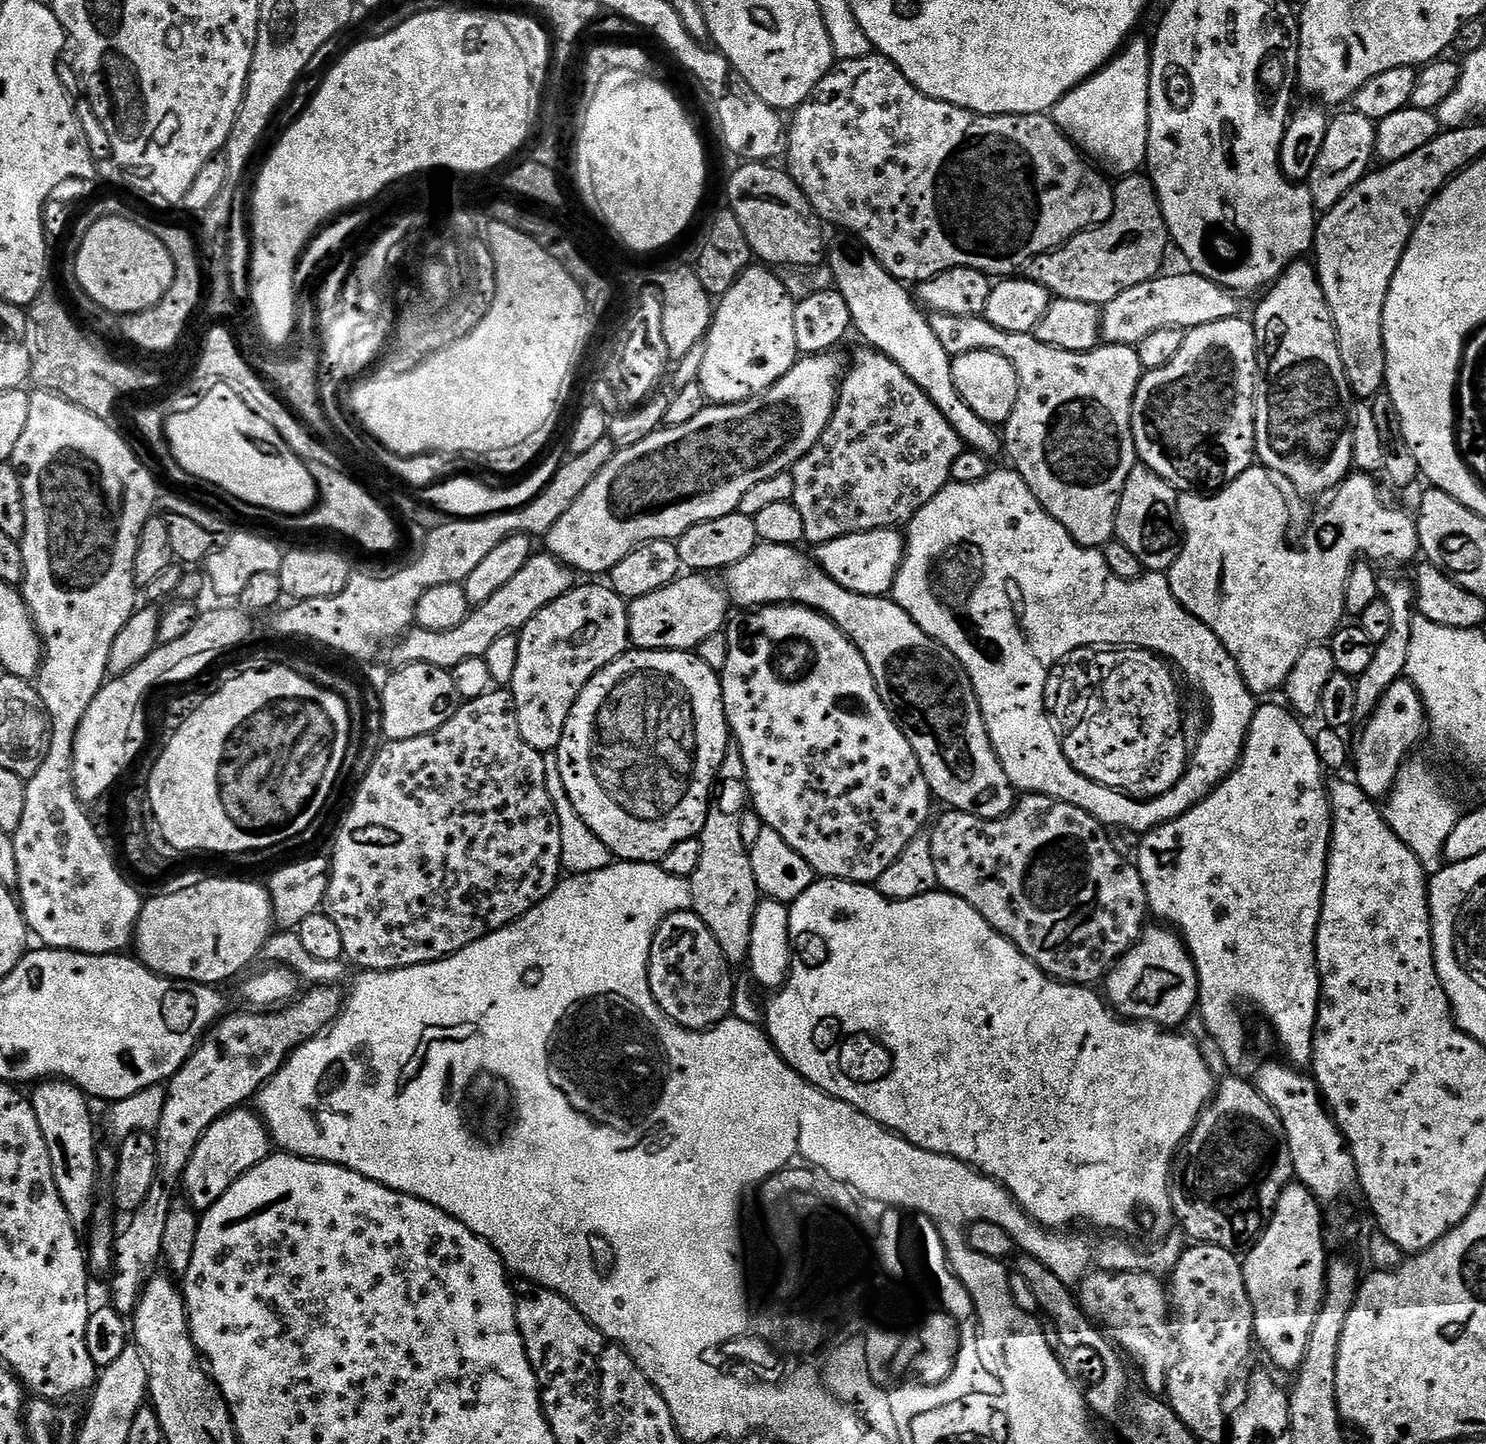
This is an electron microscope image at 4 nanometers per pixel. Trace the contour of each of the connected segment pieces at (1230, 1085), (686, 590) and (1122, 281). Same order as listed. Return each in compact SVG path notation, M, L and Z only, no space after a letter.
M1232 1074L1229 1080L1217 1083L1208 1105L1201 1112L1192 1135L1183 1145L1183 1154L1177 1155L1170 1181L1172 1211L1177 1225L1180 1224L1201 1244L1213 1244L1233 1250L1247 1250L1256 1243L1256 1237L1264 1231L1272 1211L1278 1206L1278 1198L1287 1184L1293 1183L1294 1173L1290 1146L1278 1114L1262 1098L1255 1083L1239 1080Z
M684 574L654 594L628 604L628 639L631 647L646 652L692 652L706 638L725 631L730 619L730 597L715 579L704 574Z
M1144 174L1123 177L1119 183L1120 185L1117 183L1114 188L1114 210L1106 223L1079 232L1052 252L1035 256L1026 266L1027 279L1047 288L1053 297L1103 306L1118 298L1122 290L1130 290L1130 286L1138 286L1138 282L1153 280L1155 276L1161 275L1163 268L1160 267L1164 264L1164 255L1167 254L1168 248L1170 249L1170 237L1160 209L1160 200L1156 197L1156 187Z

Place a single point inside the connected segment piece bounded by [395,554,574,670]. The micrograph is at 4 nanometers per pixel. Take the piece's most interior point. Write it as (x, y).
(544, 579)

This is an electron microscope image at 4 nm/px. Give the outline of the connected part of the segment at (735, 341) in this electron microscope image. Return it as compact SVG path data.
M749 266L736 279L726 295L719 297L712 313L712 325L706 337L706 358L703 359L698 383L712 404L737 404L761 396L774 382L782 379L795 366L798 353L794 342L794 310L797 301L782 286L775 271L768 266Z

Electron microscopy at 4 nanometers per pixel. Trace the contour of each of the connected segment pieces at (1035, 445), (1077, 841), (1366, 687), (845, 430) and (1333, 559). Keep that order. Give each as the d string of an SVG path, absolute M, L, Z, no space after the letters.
M933 312L928 316L928 321L934 330L934 334L938 337L938 342L942 342L942 347L945 348L946 354L950 357L961 356L967 352L997 352L1011 362L1018 374L1020 389L1018 390L1018 402L1014 406L1010 418L1002 426L1003 451L1006 456L1008 452L1009 458L1016 463L1013 464L1015 471L1019 472L1021 478L1032 487L1032 493L1038 498L1038 502L1067 530L1070 538L1074 538L1074 542L1078 542L1084 548L1103 549L1104 545L1110 543L1116 535L1116 515L1118 514L1120 495L1126 486L1126 478L1130 478L1130 470L1136 467L1138 463L1134 434L1132 433L1132 407L1134 406L1134 394L1138 390L1140 380L1146 371L1140 361L1139 351L1131 344L1104 344L1089 352L1058 350L1049 344L1043 344L1042 341L1036 339L1035 335L1027 332L998 330L998 326L994 326L983 316L955 316L954 314Z
M1029 792L1017 799L1011 812L1007 812L997 820L983 820L969 812L955 810L948 810L945 813L945 816L936 825L934 825L935 823L931 825L933 828L930 851L936 867L937 885L943 891L970 902L970 906L974 906L974 910L978 910L978 914L982 914L982 918L986 918L986 922L990 922L990 926L994 926L994 930L998 930L998 934L1002 934L1011 944L1018 946L1018 950L1022 950L1022 954L1026 954L1026 958L1030 958L1030 962L1037 964L1047 976L1051 976L1054 980L1062 980L1066 984L1095 985L1097 983L1095 980L1100 975L1101 979L1105 974L1111 972L1115 968L1117 960L1126 955L1144 935L1146 931L1144 919L1149 919L1150 913L1140 871L1137 870L1131 859L1124 860L1123 854L1112 845L1111 838L1107 836L1109 833L1106 831L1105 825L1099 824L1086 810L1078 810L1078 806L1070 806L1066 802L1043 796L1037 792Z
M1381 575L1377 582L1377 590L1379 599L1385 600L1390 606L1392 625L1390 625L1390 634L1381 644L1376 645L1374 658L1370 661L1369 668L1361 676L1355 677L1356 715L1360 718L1371 716L1372 711L1378 706L1382 694L1386 694L1386 690L1390 690L1390 686L1394 686L1394 682L1404 676L1406 654L1410 654L1410 626L1412 625L1414 605L1416 603L1413 581L1411 579L1399 580L1396 576Z
M867 346L852 360L852 369L843 373L836 408L822 438L790 470L794 478L791 502L802 514L804 539L809 545L825 544L846 534L895 528L909 520L951 481L951 467L962 451L960 436L946 422L942 410L886 354Z
M1263 466L1247 468L1238 479L1228 481L1223 488L1213 491L1211 494L1184 494L1179 497L1178 514L1182 529L1182 543L1178 558L1166 573L1170 582L1170 590L1174 590L1174 598L1178 598L1178 602L1187 612L1194 614L1196 620L1200 620L1206 626L1210 626L1210 630L1214 630L1218 642L1222 642L1222 646L1226 646L1230 658L1234 658L1234 662L1253 696L1264 698L1263 696L1267 692L1279 693L1283 689L1284 683L1290 678L1290 670L1294 670L1294 662L1298 662L1298 658L1302 658L1302 650L1306 650L1312 644L1327 641L1338 631L1342 624L1340 619L1345 619L1346 616L1344 603L1346 602L1347 578L1357 561L1367 558L1372 562L1393 560L1396 564L1408 564L1415 556L1421 555L1420 538L1413 513L1411 511L1409 513L1403 512L1400 508L1391 508L1380 497L1380 492L1372 480L1375 479L1368 474L1352 474L1339 488L1335 489L1334 495L1331 497L1331 499L1333 498L1332 505L1325 512L1320 512L1316 516L1316 548L1308 548L1305 552L1300 548L1291 548L1288 545L1288 500L1284 497L1283 490L1276 485L1278 483L1277 477Z

